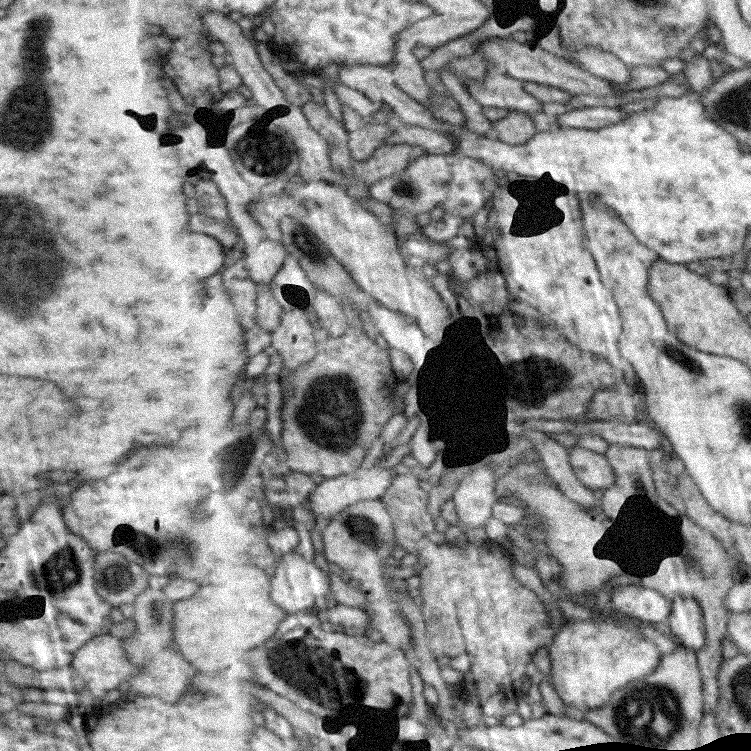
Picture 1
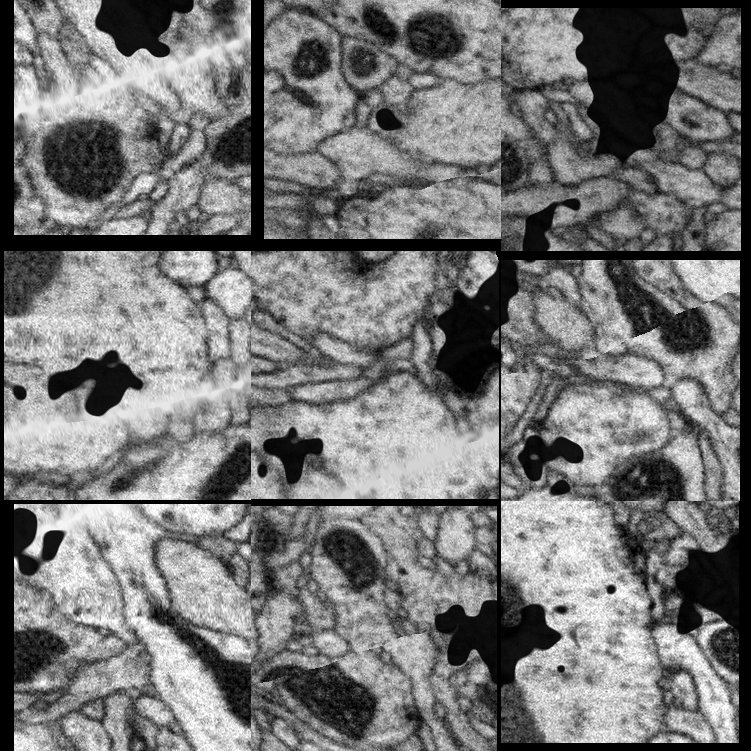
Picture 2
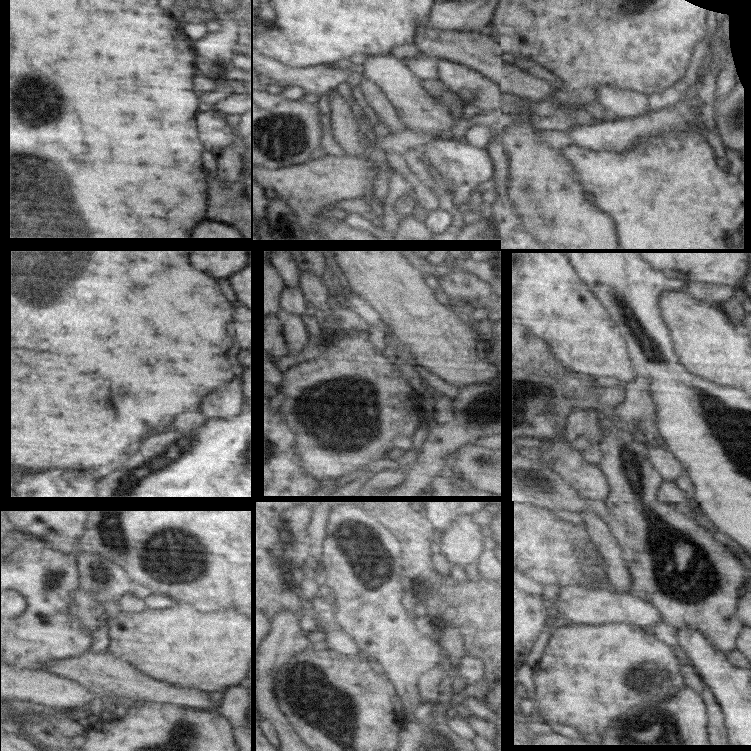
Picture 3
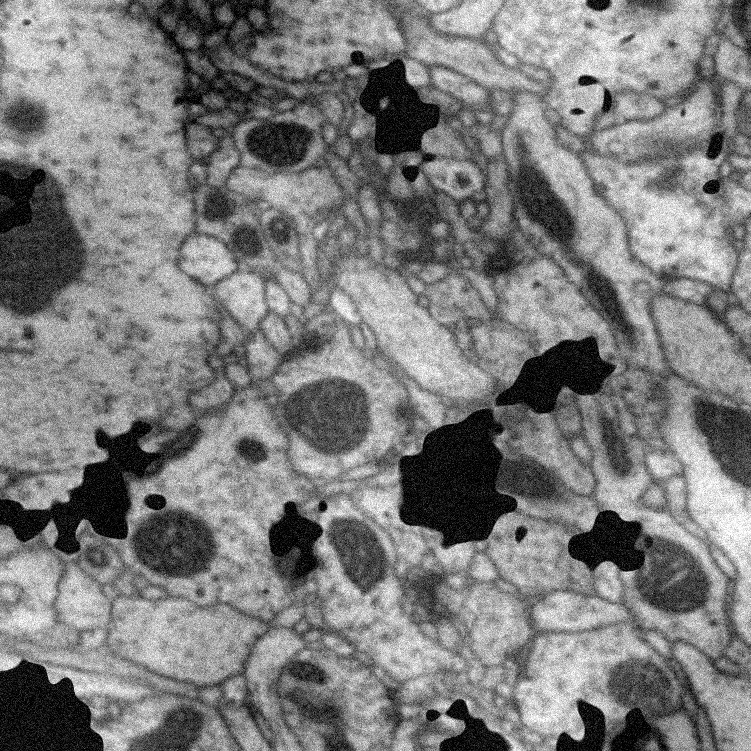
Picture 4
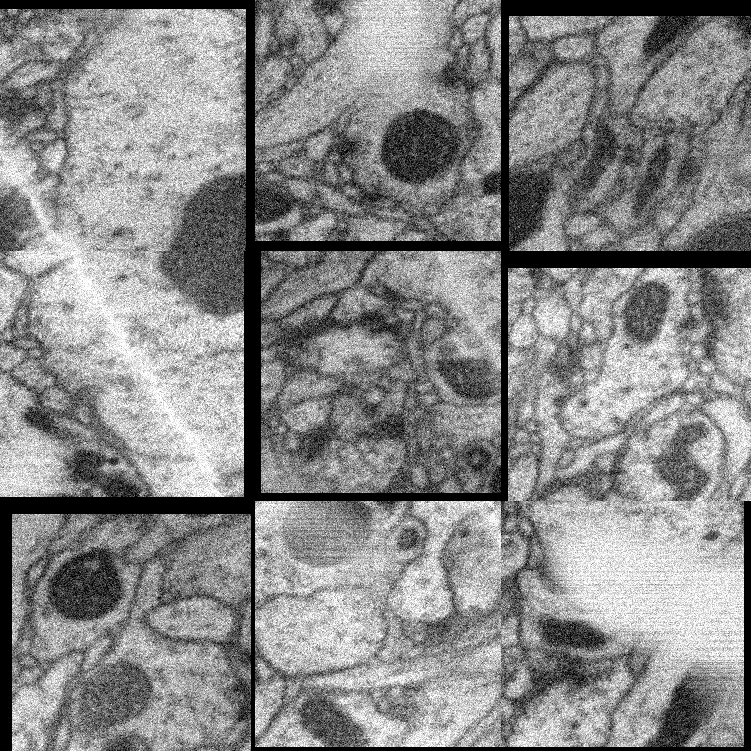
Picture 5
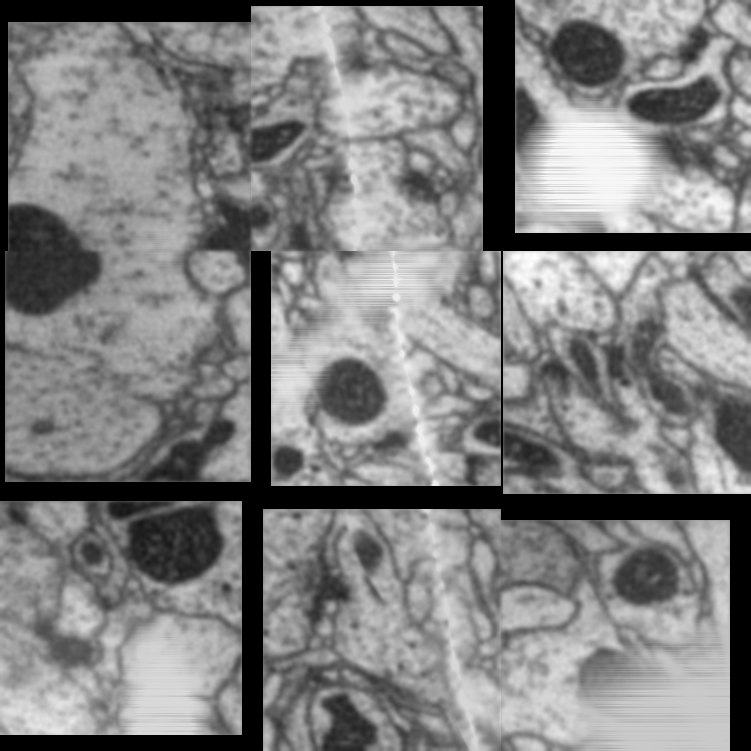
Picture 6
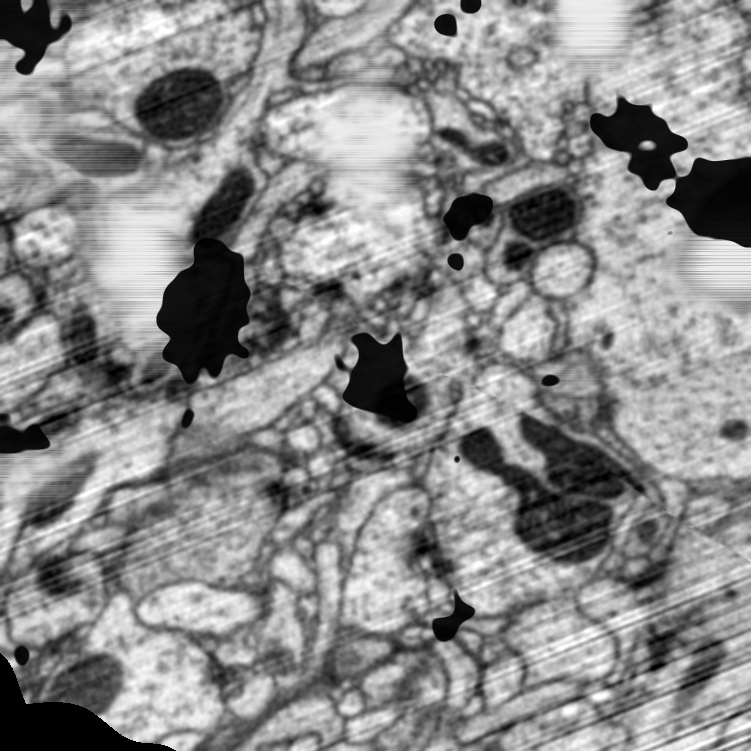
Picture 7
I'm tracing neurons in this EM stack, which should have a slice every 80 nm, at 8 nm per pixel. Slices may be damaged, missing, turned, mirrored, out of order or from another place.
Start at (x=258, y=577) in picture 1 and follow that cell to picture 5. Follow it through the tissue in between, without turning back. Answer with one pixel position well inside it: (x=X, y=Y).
(x=339, y=628)

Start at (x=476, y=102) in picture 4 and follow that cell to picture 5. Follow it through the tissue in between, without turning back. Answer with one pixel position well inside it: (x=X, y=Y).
(x=318, y=310)

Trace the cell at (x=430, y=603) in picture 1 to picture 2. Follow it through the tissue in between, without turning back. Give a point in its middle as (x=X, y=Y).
(x=25, y=645)

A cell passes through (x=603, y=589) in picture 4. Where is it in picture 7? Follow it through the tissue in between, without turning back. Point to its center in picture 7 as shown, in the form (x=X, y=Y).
(x=127, y=685)

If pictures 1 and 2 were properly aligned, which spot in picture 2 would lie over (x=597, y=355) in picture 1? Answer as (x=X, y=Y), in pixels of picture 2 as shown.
(x=99, y=628)

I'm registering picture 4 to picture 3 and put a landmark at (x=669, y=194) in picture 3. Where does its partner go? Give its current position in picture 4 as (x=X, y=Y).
(x=676, y=196)

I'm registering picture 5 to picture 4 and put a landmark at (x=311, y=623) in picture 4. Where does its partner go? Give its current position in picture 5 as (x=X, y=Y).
(x=693, y=384)

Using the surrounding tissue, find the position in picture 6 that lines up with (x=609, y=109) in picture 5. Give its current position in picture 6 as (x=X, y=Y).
(x=639, y=319)

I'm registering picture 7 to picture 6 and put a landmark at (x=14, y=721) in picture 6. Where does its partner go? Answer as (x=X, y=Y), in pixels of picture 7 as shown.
(x=723, y=705)

